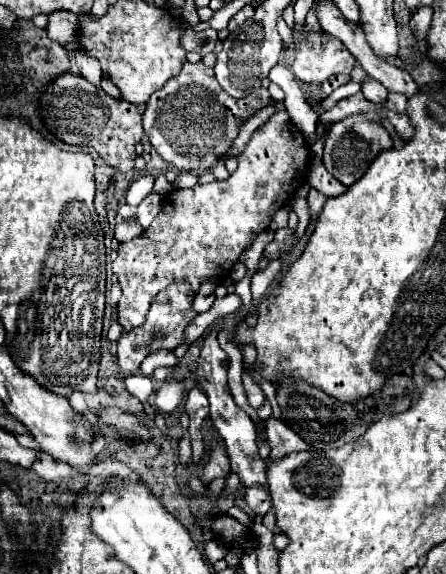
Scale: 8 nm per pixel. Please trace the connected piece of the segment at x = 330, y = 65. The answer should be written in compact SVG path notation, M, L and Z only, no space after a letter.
M304 29L300 39L294 35L294 41L302 43L298 49L292 73L302 83L322 83L334 73L350 73L354 67L354 55L344 47L342 41L328 33L310 33Z

